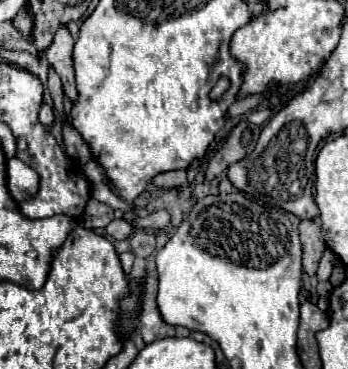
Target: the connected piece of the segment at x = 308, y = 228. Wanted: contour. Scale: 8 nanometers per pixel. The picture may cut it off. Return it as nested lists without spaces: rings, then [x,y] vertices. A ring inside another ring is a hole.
[[[301,221],[299,235],[301,235],[301,245],[303,245],[303,269],[307,275],[313,277],[317,273],[321,253],[325,251],[325,241],[323,241],[317,221]]]

